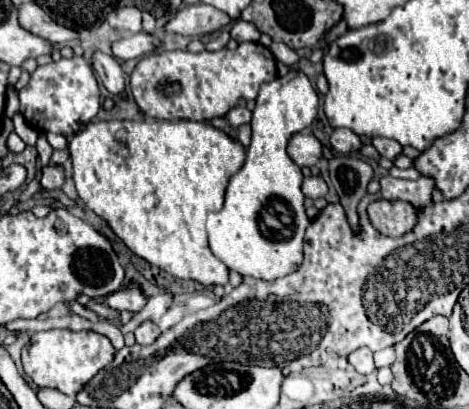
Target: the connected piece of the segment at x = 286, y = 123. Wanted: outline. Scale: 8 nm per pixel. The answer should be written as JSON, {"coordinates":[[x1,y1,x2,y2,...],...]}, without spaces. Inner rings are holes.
{"coordinates":[[290,69,286,75,276,77,272,83,264,83,256,97,256,109,252,113,252,143,246,151,244,167,230,179,226,189,224,207,218,213,210,213,206,221,208,241,212,253,230,269,244,277,256,277,274,281,292,271,302,263,302,239,308,227,308,217,304,211,304,195,300,191,302,171,286,155,288,139,306,129,318,111,318,93,312,87,306,73,300,69],[272,197,284,197,292,211,292,223,284,225,282,231,262,235,260,212,264,203]]}

